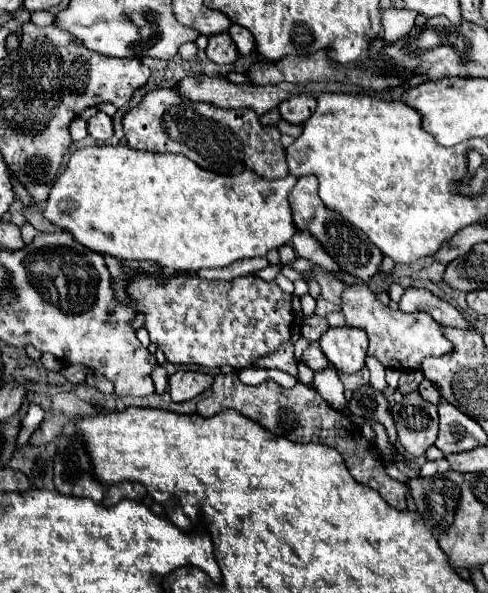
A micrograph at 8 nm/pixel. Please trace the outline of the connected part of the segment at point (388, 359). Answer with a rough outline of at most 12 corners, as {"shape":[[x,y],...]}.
{"shape":[[345,286],[347,326],[369,356],[417,370],[453,352],[429,314],[383,306],[369,286]]}

